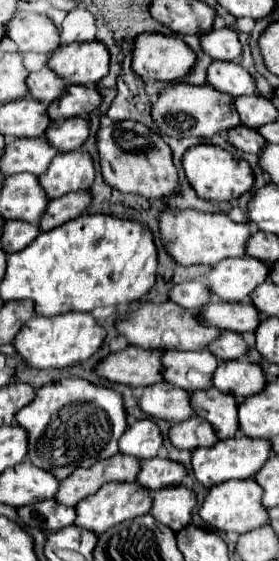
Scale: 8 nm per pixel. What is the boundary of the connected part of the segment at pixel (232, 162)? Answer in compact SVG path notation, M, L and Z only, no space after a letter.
M201 143L201 145L191 147L183 157L183 169L185 169L189 183L199 193L199 197L207 201L215 201L215 203L231 203L239 199L241 195L245 195L255 185L255 175L249 163L243 159L241 161L235 159L233 153L229 153L227 149L219 145Z

